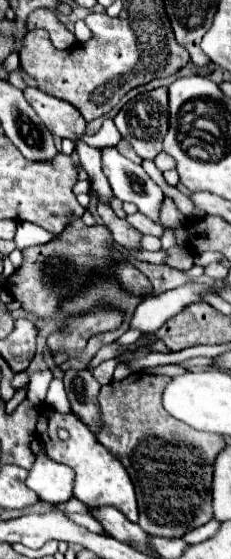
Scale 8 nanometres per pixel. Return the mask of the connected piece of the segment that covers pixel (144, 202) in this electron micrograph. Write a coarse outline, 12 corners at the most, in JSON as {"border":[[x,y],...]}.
{"border":[[116,147],[102,169],[120,201],[160,223],[164,193]]}

